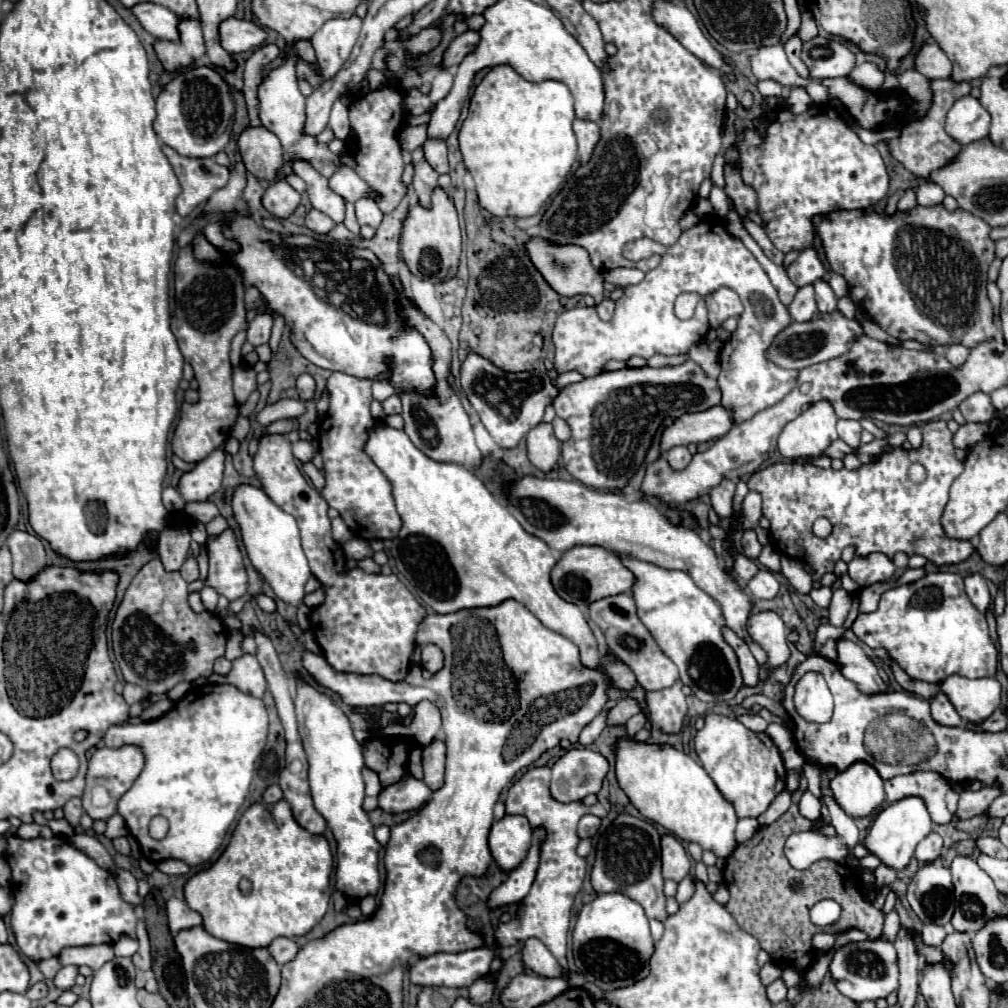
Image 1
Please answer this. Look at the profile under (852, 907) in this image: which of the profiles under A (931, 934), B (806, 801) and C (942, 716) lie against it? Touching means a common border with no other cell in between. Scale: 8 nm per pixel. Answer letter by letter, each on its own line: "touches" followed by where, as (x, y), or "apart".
A: apart
B: touches (803, 815)
C: apart

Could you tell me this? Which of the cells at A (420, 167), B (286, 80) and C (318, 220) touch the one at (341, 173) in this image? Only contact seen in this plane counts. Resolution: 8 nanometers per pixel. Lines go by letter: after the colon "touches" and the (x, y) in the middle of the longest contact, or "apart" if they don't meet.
A: apart
B: touches (334, 171)
C: apart

